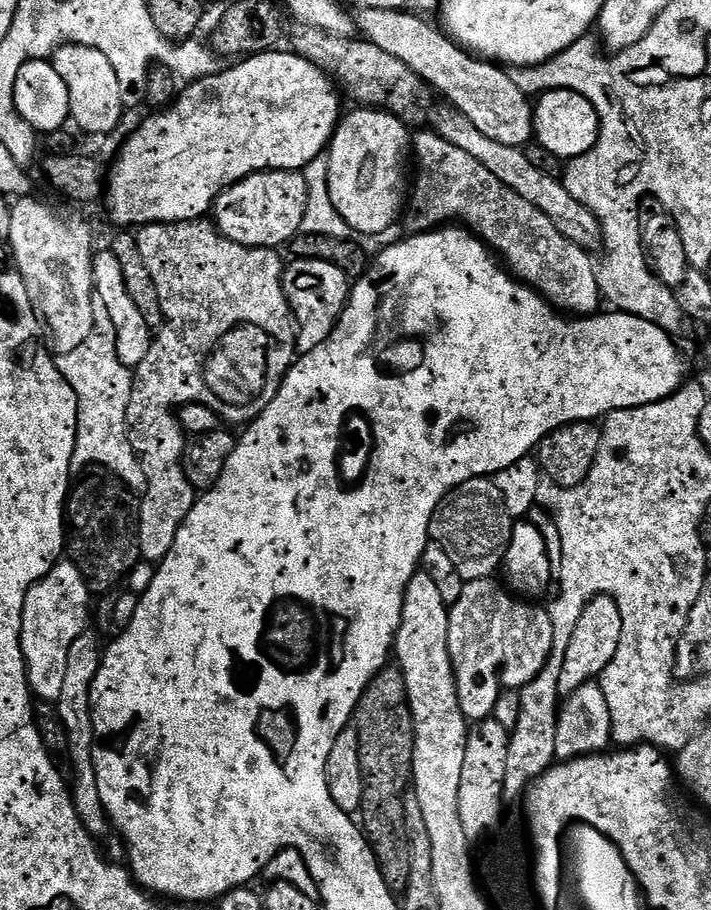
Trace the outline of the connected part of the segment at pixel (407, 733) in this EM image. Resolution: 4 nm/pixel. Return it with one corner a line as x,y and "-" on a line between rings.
385,666
378,675
366,686
362,698
356,707
354,727
358,734
358,758
362,768
364,789
359,815
362,819
362,831
368,838
368,845
376,856
376,861
389,888
400,890
408,883
411,874
410,854
406,842
406,826
404,825
404,798
410,788
412,779
412,759
414,758
414,722
412,711
408,705
408,691
404,675
399,667

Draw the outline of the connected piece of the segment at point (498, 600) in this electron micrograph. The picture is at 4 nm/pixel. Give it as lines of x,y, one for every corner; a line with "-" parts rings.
495,579
487,580
470,580
465,583
462,590
462,598
458,598
458,602
454,602
448,609
448,650
450,652
450,662
452,663
452,673
456,679
456,694
458,696
458,706
460,712
464,715
465,720
469,722
479,722
487,720
496,711
496,703
500,695
505,690
519,690
525,688
531,680
537,676
542,670
542,666
546,666
546,662
550,658
550,650
553,642
553,627
550,626
550,614
547,607
535,608
535,603
525,602
523,599
517,598
503,583
495,584

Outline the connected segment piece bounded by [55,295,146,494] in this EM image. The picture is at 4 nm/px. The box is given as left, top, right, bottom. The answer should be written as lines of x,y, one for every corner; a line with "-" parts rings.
93,295
94,326
90,338
78,346
78,350
69,356
56,356
56,369
66,378
78,398
78,426
76,427
76,445
74,446
73,469
88,468
91,464
101,464
116,479
123,482
125,488
133,493
143,493
146,486
146,474
142,474
134,450
128,441
128,423
126,410
132,393
133,369
127,368
118,358
114,322
102,306
102,298

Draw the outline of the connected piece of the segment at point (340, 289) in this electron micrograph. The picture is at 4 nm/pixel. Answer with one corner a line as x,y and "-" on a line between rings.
293,259
291,263
284,269
284,293
296,321
296,350
297,353
303,354
322,346
322,342
326,342
328,335
335,330
336,323
340,321
340,316
348,304
350,278
346,274
342,274
342,270
338,270
338,266
330,266
330,262

